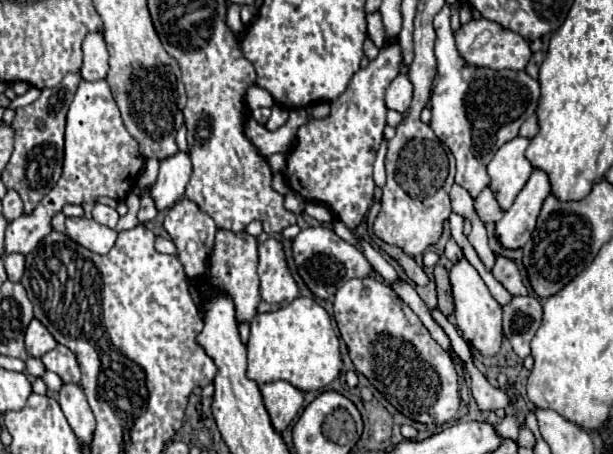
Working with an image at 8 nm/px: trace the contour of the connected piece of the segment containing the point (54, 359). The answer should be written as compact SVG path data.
M57 346L51 352L47 352L43 358L43 364L47 370L55 372L57 376L61 376L63 382L81 382L81 370L79 364L75 360L75 354L67 348L67 346Z

